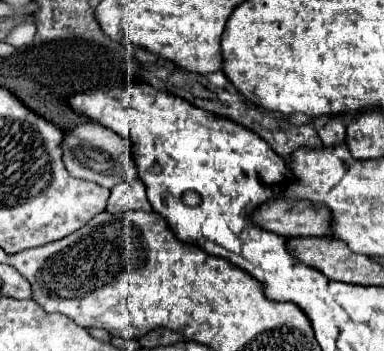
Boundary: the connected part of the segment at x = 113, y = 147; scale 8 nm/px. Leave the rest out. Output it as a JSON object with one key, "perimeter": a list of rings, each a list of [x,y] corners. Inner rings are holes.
{"perimeter":[[[87,122],[67,130],[61,142],[61,150],[63,150],[63,164],[67,172],[75,178],[91,180],[105,188],[113,188],[121,180],[137,180],[137,168],[131,158],[129,140],[119,138],[113,130],[103,128],[99,124]]]}

